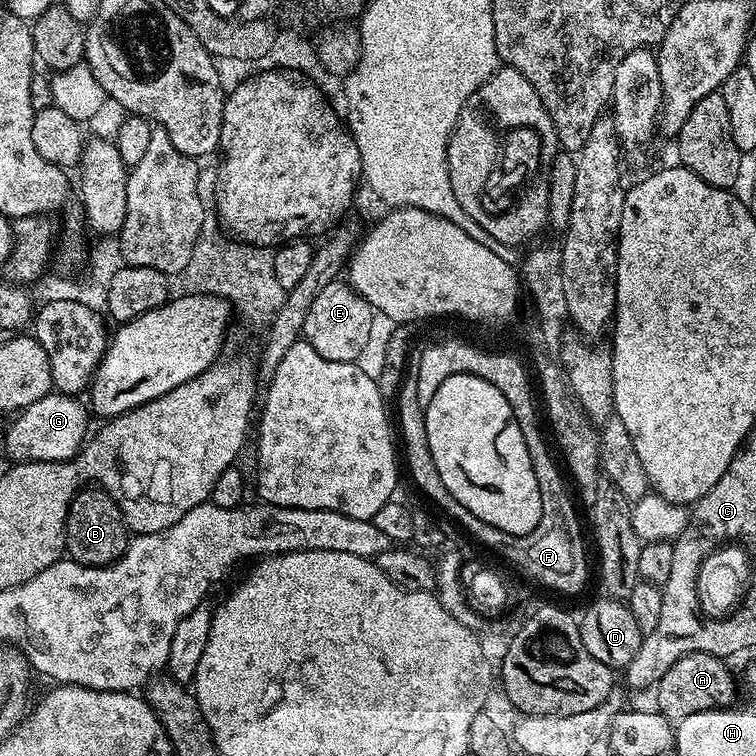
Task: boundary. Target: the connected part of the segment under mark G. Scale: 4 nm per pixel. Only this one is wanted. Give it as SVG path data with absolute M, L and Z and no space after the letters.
M53 390L48 396L39 398L32 405L15 413L12 425L4 436L4 452L12 462L58 462L70 460L84 447L89 435L87 407L80 405L81 401L74 396L61 396Z

